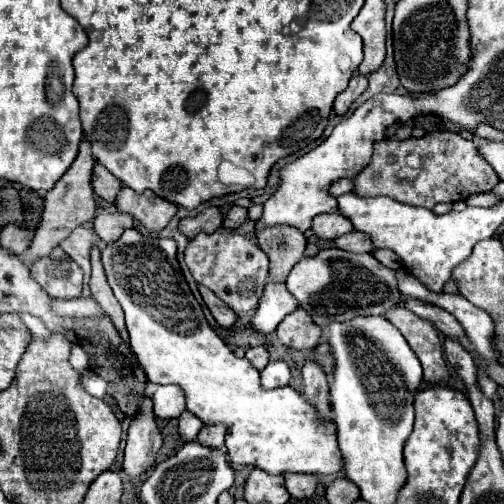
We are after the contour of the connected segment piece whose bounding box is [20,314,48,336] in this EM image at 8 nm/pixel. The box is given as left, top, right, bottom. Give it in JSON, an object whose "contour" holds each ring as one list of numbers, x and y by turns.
{"contour":[[20,314,20,318,22,318,22,322,28,326,28,330,32,334,40,334,40,336,46,336,48,334,48,330,44,328,44,322,40,318,36,318,32,314]]}

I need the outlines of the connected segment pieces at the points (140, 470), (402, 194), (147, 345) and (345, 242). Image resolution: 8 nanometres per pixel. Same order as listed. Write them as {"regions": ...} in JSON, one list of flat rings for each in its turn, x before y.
{"regions":[[[144,398,140,404,140,414,136,414,136,418,128,428,128,442,124,448,122,470,130,478,146,474,156,464,160,448,162,436,152,414,152,400]],[[432,132,422,138,406,140,378,140,374,144,372,160,354,178,354,194,390,196,408,206,434,208,438,202,466,200,472,194,488,192,498,184,496,172,476,152,476,146,456,132]],[[126,230,116,242,108,244,104,250,102,250,102,264,104,264,104,270,106,270,106,278,108,278,108,284,116,296,116,300,120,302,124,314,126,314,126,328,128,328,128,334,130,334,130,346,136,354,136,358,140,360,146,376,150,382,156,382,156,384,176,384,184,390,186,394,186,410,192,412,196,418,202,420,202,424,206,426,216,426,216,424,224,424,228,428,228,436,226,436,226,448,228,448,228,460,232,464,248,464,248,466,256,466,256,468,262,468,264,472,268,474,284,474,284,472,302,472,302,474,336,474,342,470,342,454,338,450,338,444,336,444,336,428,332,422,326,422,322,424,320,420,316,420,316,412,312,408,312,404,308,404,294,388,290,386,282,386,282,388,274,388,274,390,264,390,260,386,260,374,256,368,252,368,252,364,246,360,246,358,236,358,230,348,220,340,220,336,210,328,210,324,206,322,204,318,204,312,200,308,200,304,196,302,194,294,190,292,184,276,182,276,182,270,178,266,178,260,176,260,176,242,174,240,162,240,162,238,156,238,156,236,142,236,138,230]],[[350,232,334,240,334,246,346,252,372,252,372,242,368,234,362,232]]]}

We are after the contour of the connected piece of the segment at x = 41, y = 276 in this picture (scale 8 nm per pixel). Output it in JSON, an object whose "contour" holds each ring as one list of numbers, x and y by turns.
{"contour":[[62,248,36,260,30,274,50,298,72,300,82,294,82,268]]}

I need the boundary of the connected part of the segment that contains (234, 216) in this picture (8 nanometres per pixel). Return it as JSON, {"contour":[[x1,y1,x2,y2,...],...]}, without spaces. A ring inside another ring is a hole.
{"contour":[[232,206,226,220,224,220,224,228,238,228,248,216,248,210,242,206]]}

